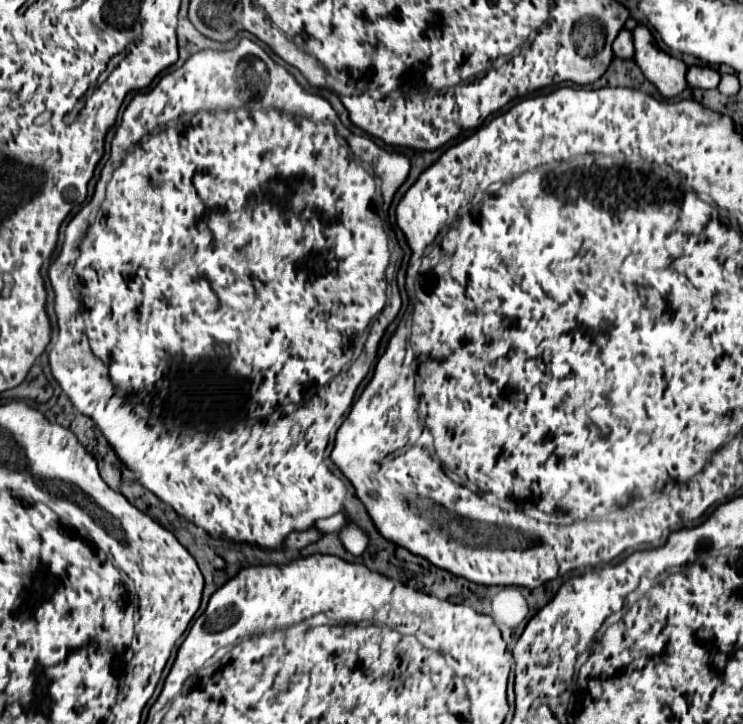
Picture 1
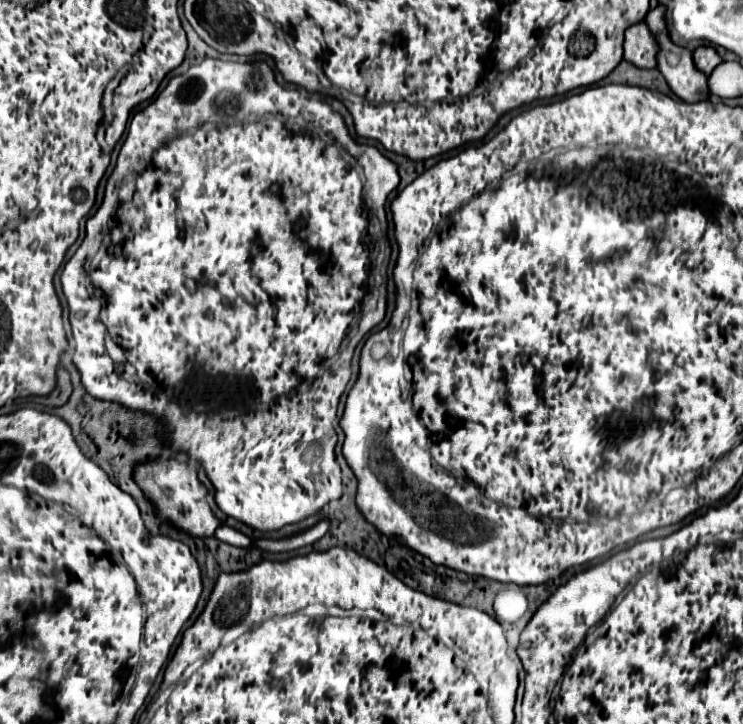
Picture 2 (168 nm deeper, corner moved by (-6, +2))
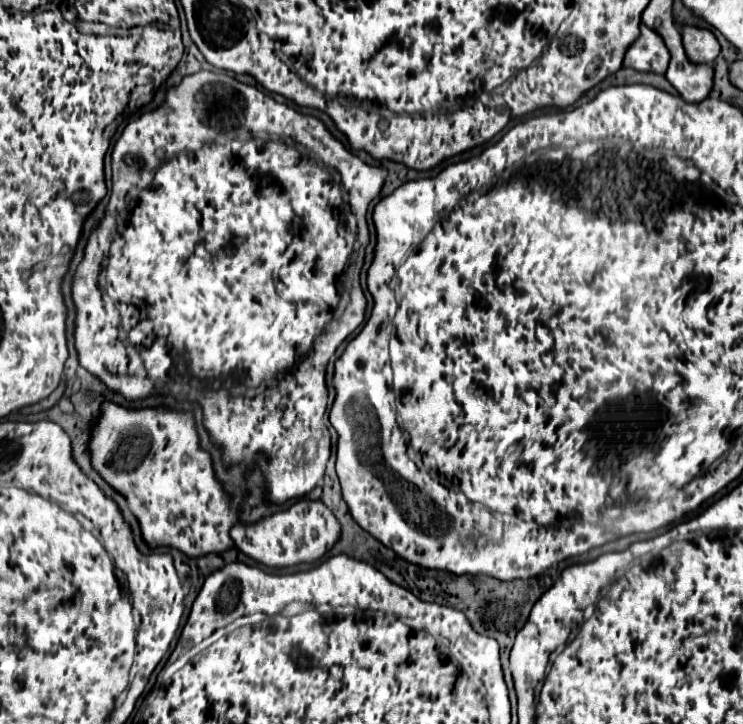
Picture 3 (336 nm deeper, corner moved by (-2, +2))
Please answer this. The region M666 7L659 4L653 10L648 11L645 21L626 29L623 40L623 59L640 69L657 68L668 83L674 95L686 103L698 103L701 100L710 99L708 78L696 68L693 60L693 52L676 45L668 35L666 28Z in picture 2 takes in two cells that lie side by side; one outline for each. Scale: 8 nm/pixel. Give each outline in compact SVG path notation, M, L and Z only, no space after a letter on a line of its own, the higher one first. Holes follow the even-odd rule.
M659 4L653 10L649 10L648 15L645 16L645 23L650 28L658 45L660 45L660 53L657 54L657 69L664 75L664 79L670 89L672 89L674 95L676 94L682 101L686 103L698 103L701 100L709 100L711 93L708 78L696 68L693 60L693 52L683 47L682 44L676 45L670 40L668 28L666 28L666 20L664 20L666 7Z
M645 21L626 29L623 40L623 59L640 69L657 68L660 45Z

